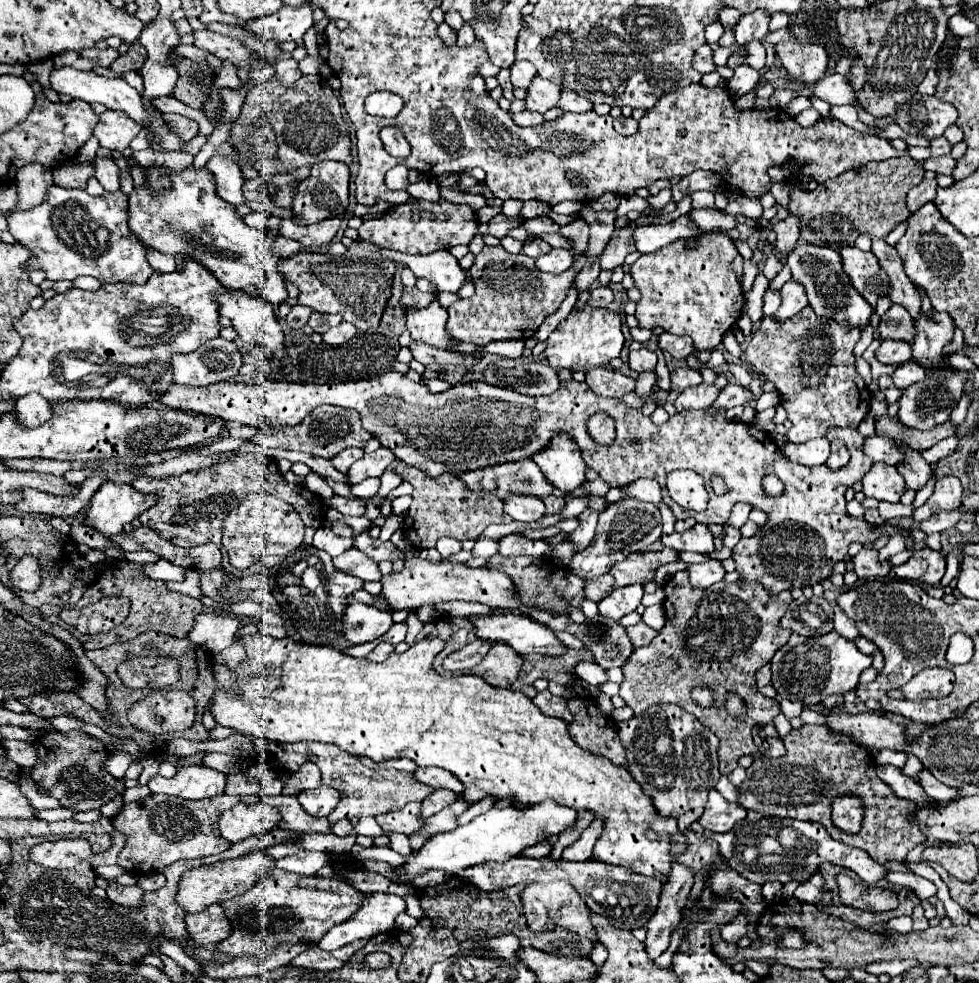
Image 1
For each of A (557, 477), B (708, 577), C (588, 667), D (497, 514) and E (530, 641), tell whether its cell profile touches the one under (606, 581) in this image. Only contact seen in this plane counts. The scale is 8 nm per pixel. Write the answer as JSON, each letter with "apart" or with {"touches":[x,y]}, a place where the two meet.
{"A":"apart","B":"apart","C":"apart","D":"apart","E":"apart"}

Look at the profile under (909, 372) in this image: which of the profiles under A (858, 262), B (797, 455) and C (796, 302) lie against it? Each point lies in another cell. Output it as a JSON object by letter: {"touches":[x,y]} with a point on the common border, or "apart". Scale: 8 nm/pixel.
{"A":"apart","B":"apart","C":"apart"}

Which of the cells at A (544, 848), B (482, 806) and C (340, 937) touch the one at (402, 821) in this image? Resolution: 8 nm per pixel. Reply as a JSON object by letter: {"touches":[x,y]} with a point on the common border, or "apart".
{"A":"apart","B":"apart","C":"apart"}

